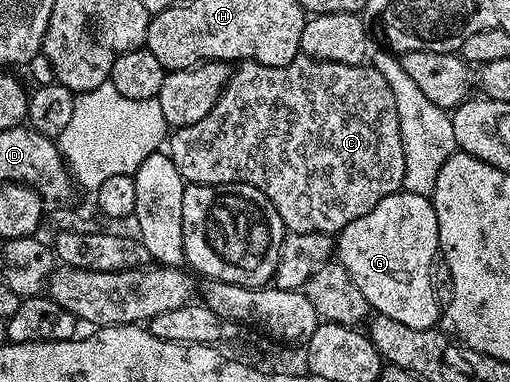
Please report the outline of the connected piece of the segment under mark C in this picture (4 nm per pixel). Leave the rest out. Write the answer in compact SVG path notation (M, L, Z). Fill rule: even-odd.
M298 56L286 66L264 66L258 62L240 63L241 70L234 69L229 75L229 83L225 85L225 91L219 96L215 108L199 120L199 124L183 126L172 131L167 142L169 159L179 168L186 183L200 184L203 186L218 186L219 184L231 184L232 182L246 182L255 188L259 188L275 204L279 216L283 220L286 231L292 233L323 233L336 235L351 220L359 220L379 200L398 193L403 187L403 172L405 171L405 157L403 156L403 140L399 128L399 108L395 95L391 93L391 84L383 80L383 76L372 64L352 66L351 64L335 64L324 62L318 58L306 58Z

